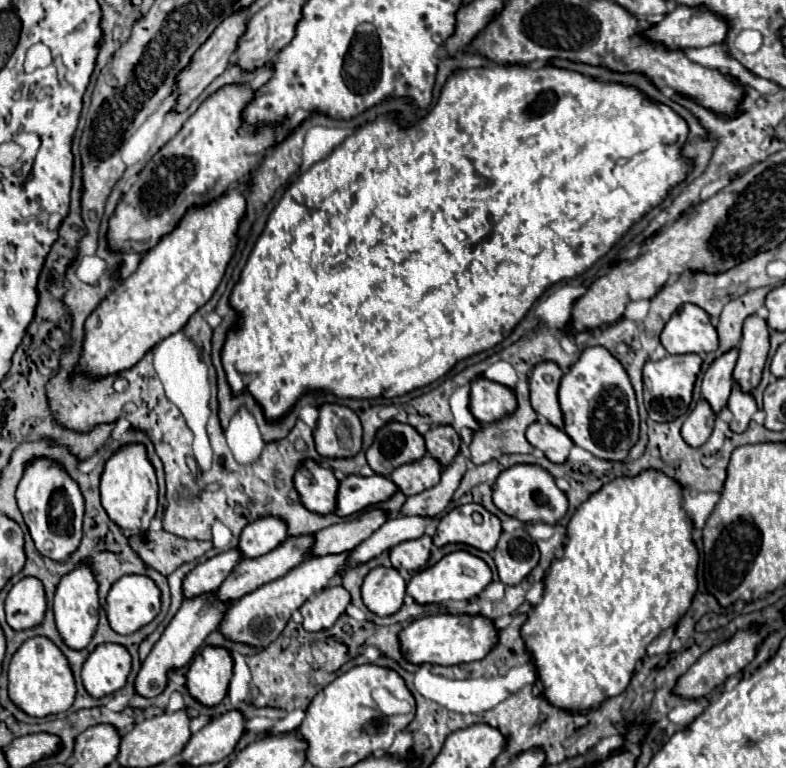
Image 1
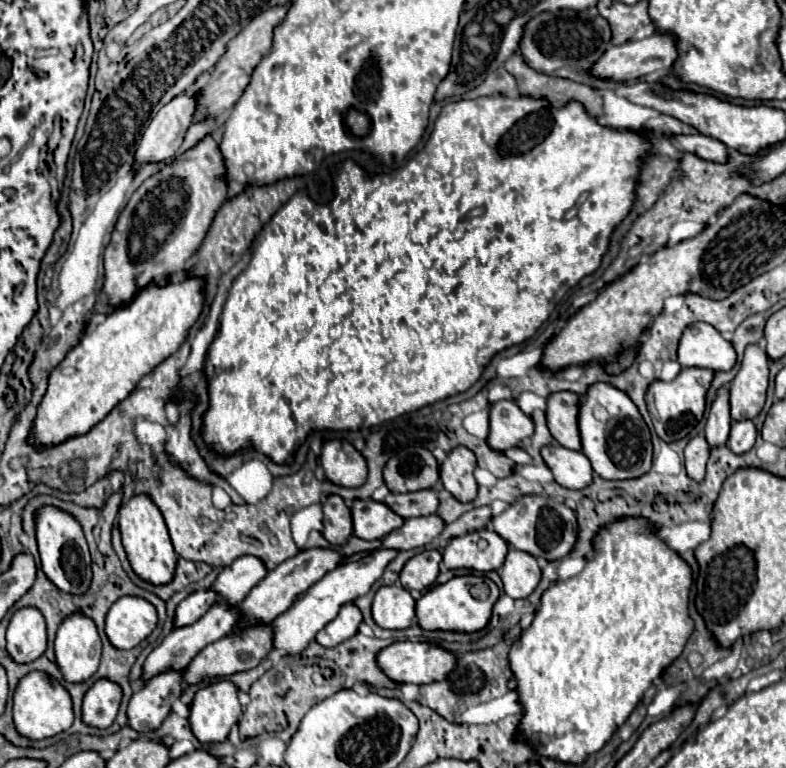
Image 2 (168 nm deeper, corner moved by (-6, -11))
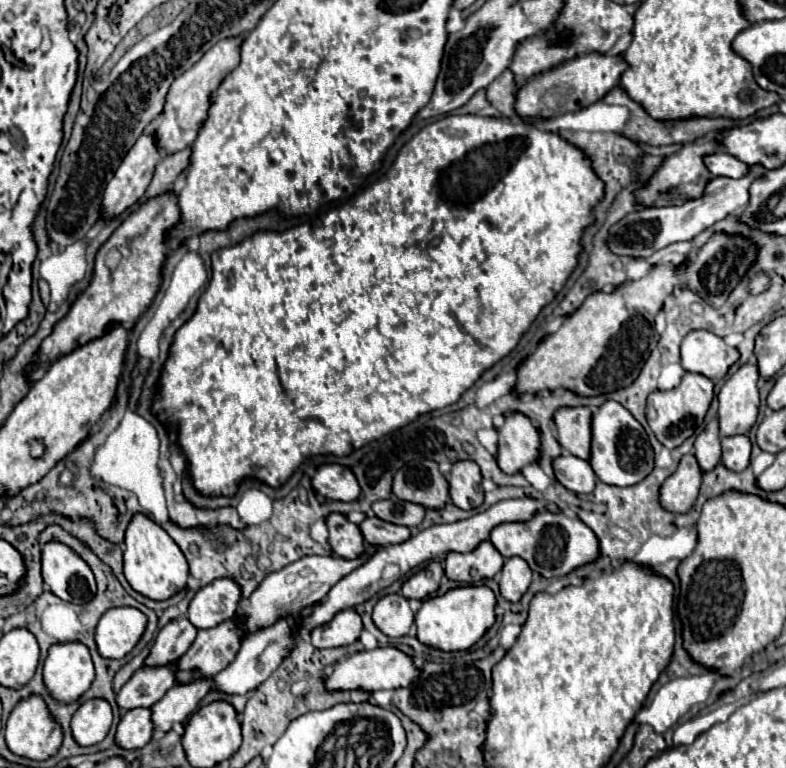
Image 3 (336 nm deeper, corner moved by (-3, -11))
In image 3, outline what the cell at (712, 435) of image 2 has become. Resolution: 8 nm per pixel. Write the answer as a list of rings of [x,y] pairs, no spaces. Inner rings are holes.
[[[710,421],[706,429],[694,441],[694,455],[698,459],[700,469],[712,471],[720,463],[720,435],[718,435],[718,421]]]

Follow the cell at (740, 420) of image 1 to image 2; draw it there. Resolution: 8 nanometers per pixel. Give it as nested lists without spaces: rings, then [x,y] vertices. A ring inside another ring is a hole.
[[[751,419],[733,421],[727,447],[733,453],[745,453],[745,451],[749,451],[755,445],[755,437],[757,437],[757,429],[755,429]]]

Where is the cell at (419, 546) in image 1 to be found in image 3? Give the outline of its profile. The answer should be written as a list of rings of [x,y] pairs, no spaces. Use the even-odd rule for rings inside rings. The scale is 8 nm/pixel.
[[[432,561],[428,563],[426,569],[414,573],[402,587],[402,595],[406,599],[420,599],[424,601],[426,597],[430,597],[432,593],[438,591],[440,587],[440,579],[444,575],[444,569],[438,561]]]

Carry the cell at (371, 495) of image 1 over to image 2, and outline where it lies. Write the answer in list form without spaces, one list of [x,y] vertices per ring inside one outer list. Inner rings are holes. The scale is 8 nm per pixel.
[[[355,499],[351,505],[353,535],[361,539],[379,539],[403,525],[403,519],[385,503],[373,499]]]

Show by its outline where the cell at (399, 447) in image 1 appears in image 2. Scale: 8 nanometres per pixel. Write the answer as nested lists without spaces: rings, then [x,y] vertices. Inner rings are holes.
[[[405,447],[387,461],[383,479],[387,489],[393,493],[409,493],[435,487],[439,481],[439,463],[425,447]]]

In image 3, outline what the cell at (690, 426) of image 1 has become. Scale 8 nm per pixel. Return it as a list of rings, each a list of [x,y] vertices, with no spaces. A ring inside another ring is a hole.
[[[684,455],[676,467],[676,471],[666,477],[660,485],[658,501],[666,511],[686,513],[692,509],[698,497],[702,481],[702,471],[698,469],[698,461],[694,455]]]

